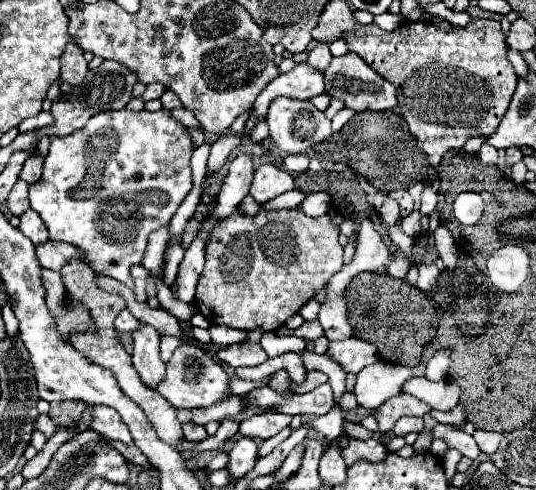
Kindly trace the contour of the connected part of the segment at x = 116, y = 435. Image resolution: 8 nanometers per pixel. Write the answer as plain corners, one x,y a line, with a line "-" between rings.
94,407
92,421
90,421
90,429
98,431
100,435
104,435
108,439
122,441
122,443
132,443
130,431
126,429
126,423
118,417
118,413
114,409

